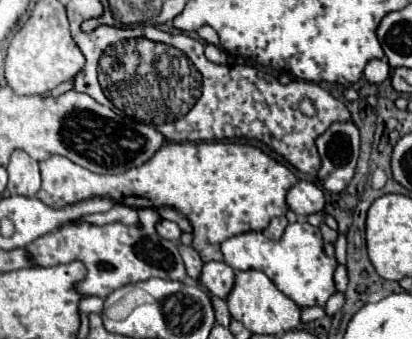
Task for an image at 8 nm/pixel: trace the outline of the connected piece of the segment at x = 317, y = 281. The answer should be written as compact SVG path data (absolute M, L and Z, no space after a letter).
M306 221L288 223L282 239L272 241L264 237L258 231L242 233L236 237L230 237L222 243L222 253L226 265L232 269L258 269L274 281L274 285L292 299L300 309L306 307L326 307L326 301L336 293L334 285L334 269L338 267L338 261L334 257L328 257L322 249L322 233L318 227L312 227Z

